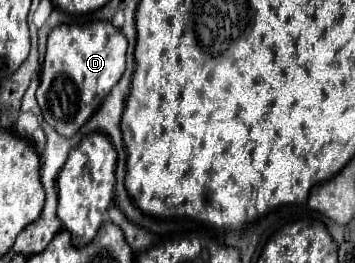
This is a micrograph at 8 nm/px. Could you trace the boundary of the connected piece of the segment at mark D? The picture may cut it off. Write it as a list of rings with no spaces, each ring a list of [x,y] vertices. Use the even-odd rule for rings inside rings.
[[[108,21],[84,25],[58,25],[48,35],[44,73],[36,91],[44,119],[64,137],[72,137],[94,115],[104,97],[126,71],[128,41]]]

